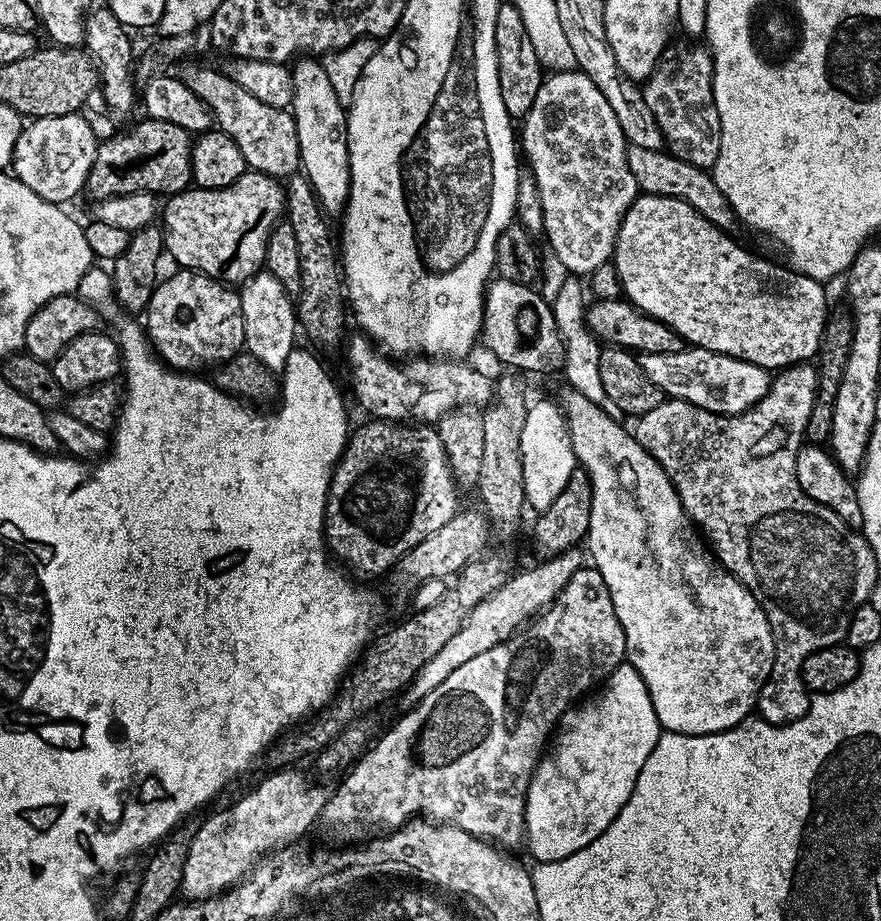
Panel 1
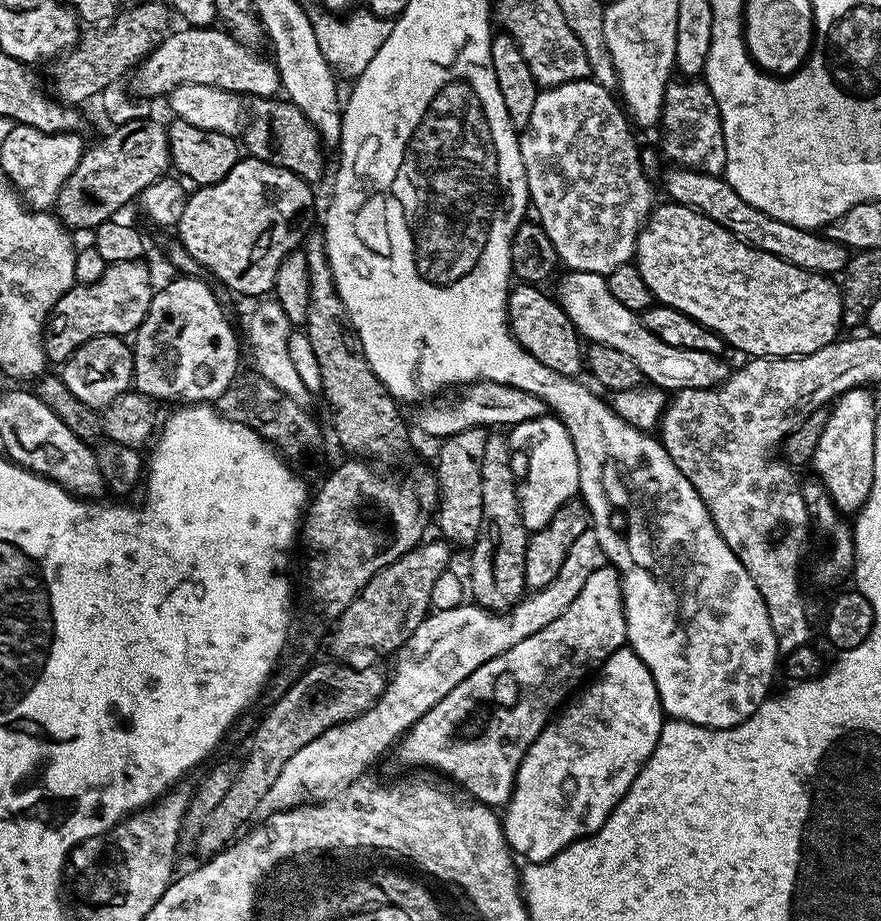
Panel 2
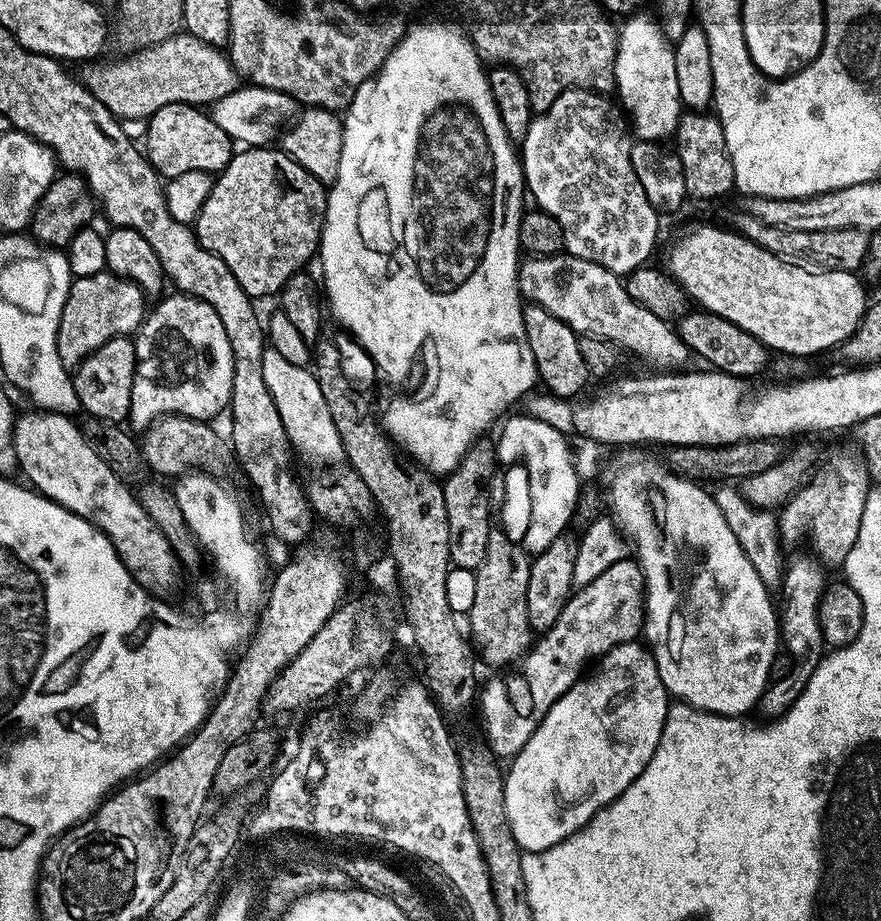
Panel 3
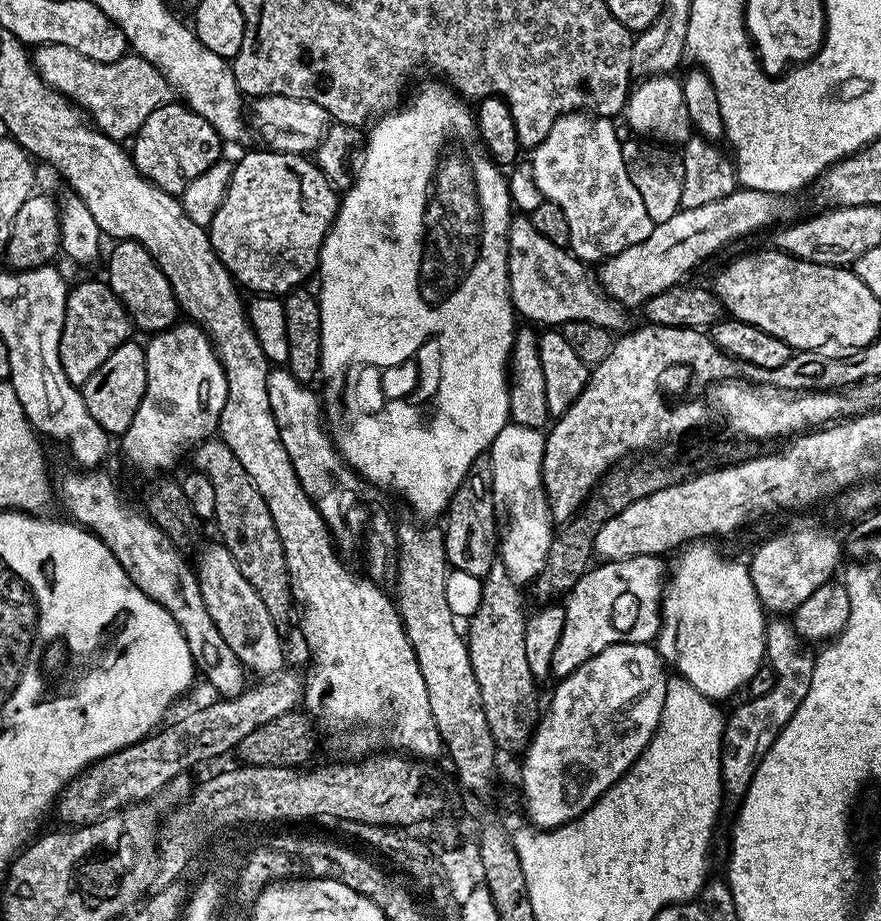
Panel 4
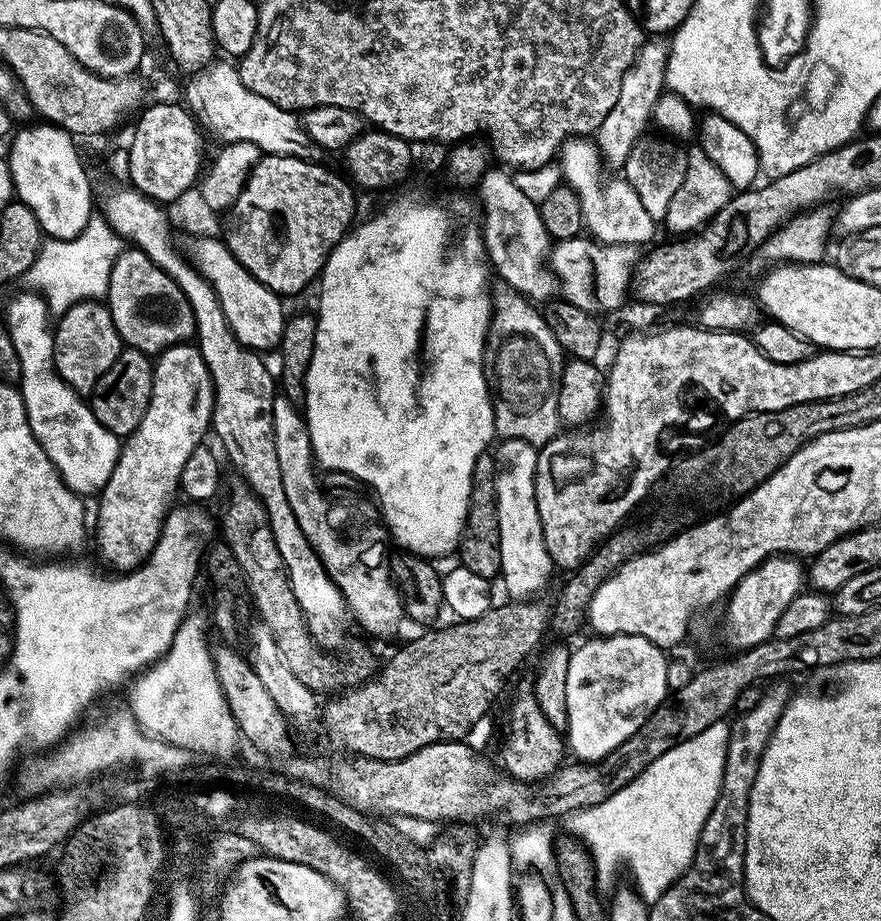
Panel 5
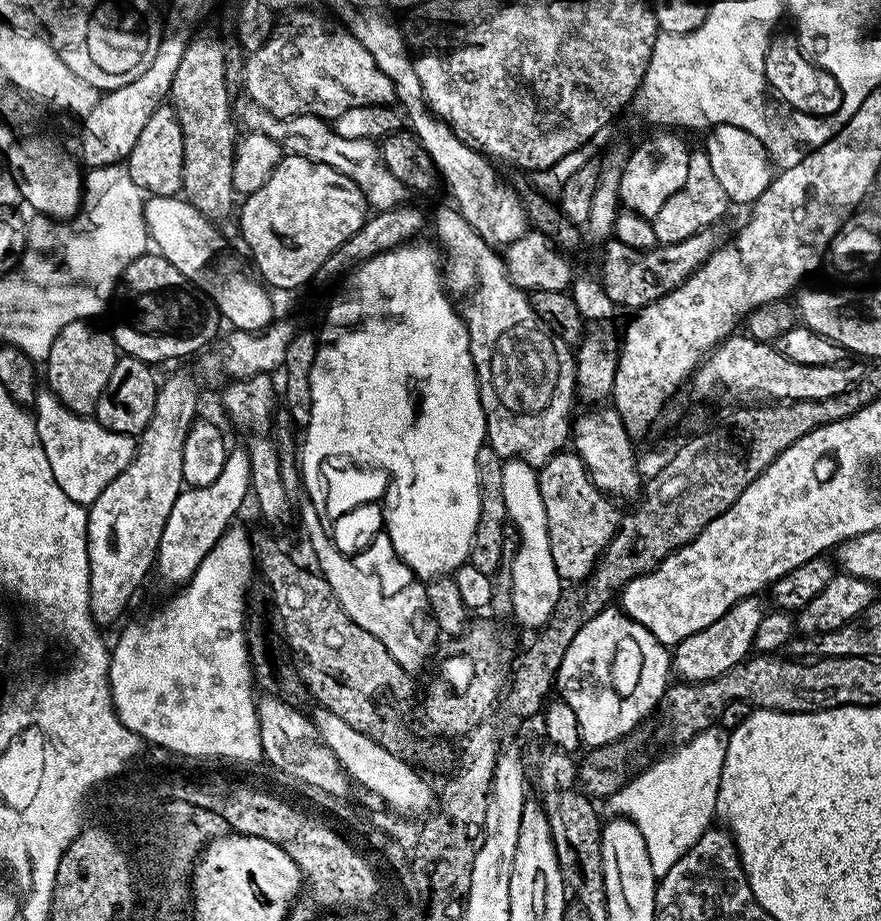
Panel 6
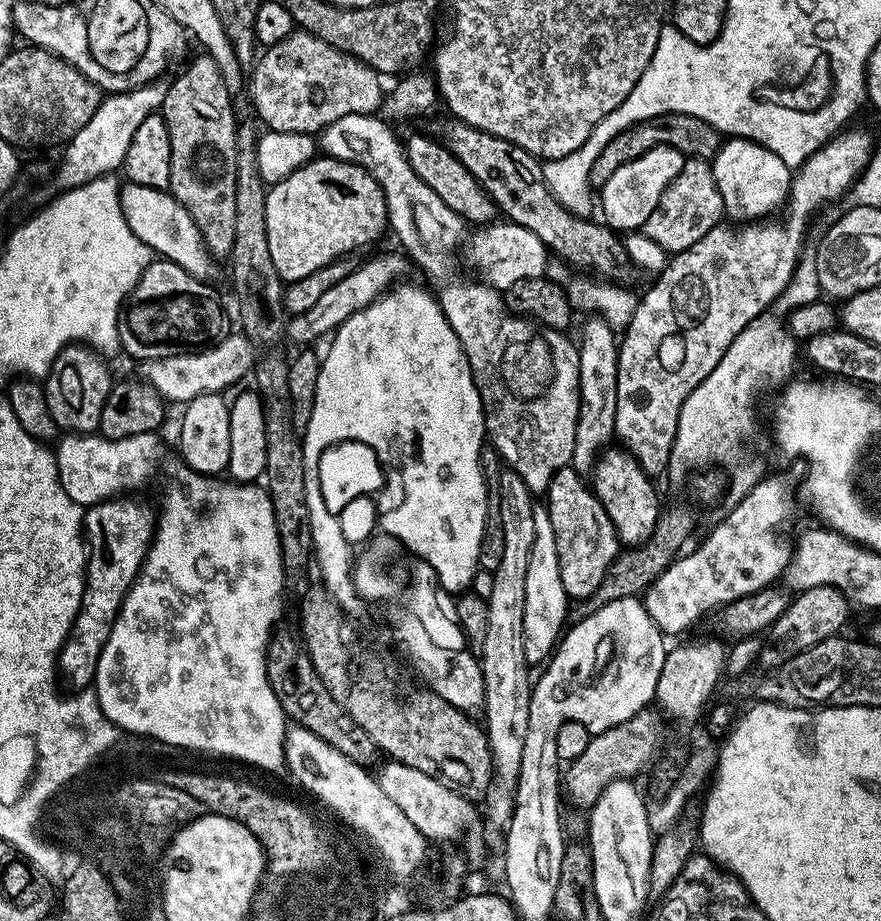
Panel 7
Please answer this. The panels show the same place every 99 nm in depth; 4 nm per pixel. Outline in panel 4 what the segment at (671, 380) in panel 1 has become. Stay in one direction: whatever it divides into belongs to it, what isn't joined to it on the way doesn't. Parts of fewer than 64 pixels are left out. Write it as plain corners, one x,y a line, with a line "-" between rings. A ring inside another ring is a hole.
513,215
512,224
508,227
508,288
512,292
512,306
514,308
520,304
516,311
523,319
525,316
526,319
533,320
528,321
533,325
544,324
540,326
563,326
570,322
588,320
594,326
602,326
613,334
627,329
629,313
600,287
593,269
591,272
588,268
591,267
572,255
568,248
559,248
554,246
554,242
546,242
546,238
542,238
542,234
534,230
527,215

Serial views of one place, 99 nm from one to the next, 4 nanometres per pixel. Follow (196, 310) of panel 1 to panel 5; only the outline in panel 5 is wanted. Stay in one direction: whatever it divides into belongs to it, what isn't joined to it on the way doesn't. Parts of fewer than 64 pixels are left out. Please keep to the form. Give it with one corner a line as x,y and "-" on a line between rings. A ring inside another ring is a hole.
195,343
175,344
170,346
166,351
159,353
155,357
154,367
152,369
152,393
150,394
150,406
146,406
146,414
142,418
142,422
138,422
138,426
123,441
120,449
120,457
114,466
114,470
110,474
110,482
106,482
106,486
98,493
98,501
100,500
100,509
96,512
96,548
100,551
100,556
109,564
109,569
115,570
120,574
127,574
140,567
147,561
153,550
156,549
156,543
160,541
160,532
164,529
164,519
167,518
170,509
173,507
172,499
178,496
180,492
180,479
182,478
182,466
186,466
186,458
190,458
190,454
194,454
196,448
201,447
205,443
204,435
209,435
212,426
212,411
214,410
214,386
210,378
210,370
206,370
206,362
202,358
200,349

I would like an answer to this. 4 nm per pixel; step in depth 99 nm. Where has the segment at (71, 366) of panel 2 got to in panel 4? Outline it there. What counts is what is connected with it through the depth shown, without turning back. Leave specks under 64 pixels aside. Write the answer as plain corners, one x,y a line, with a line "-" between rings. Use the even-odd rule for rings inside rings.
139,339
127,340
82,386
86,410
90,410
90,418
102,426
102,430
119,438
126,430
130,430
130,422
134,422
134,414
138,411
139,404
146,394
148,379
146,378
146,354
145,345
139,344

